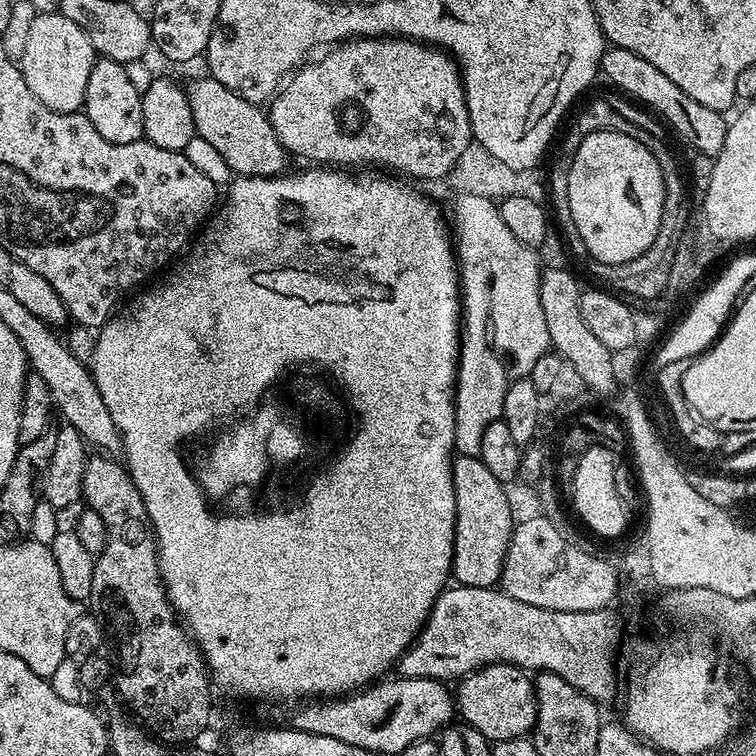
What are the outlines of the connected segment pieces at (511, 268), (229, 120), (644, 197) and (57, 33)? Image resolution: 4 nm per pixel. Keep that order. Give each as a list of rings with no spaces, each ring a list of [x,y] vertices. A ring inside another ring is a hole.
[[[468,193],[457,195],[455,199],[451,223],[454,225],[454,248],[458,253],[462,293],[462,335],[456,369],[455,451],[468,456],[479,456],[486,426],[504,415],[504,399],[509,383],[531,373],[534,362],[538,362],[538,358],[549,351],[550,341],[540,301],[542,264],[536,261],[537,253],[518,242],[514,234],[510,234],[506,222],[502,222],[497,201]]]
[[[211,78],[194,81],[187,85],[186,91],[197,137],[214,146],[236,176],[279,176],[289,167],[290,153],[268,121],[263,107],[250,103],[245,96],[239,96]]]
[[[590,132],[583,139],[572,156],[566,177],[570,214],[585,242],[587,255],[593,256],[600,264],[619,266],[650,250],[658,234],[664,209],[664,170],[654,154],[650,154],[643,139],[621,132]]]
[[[57,10],[52,13],[37,14],[34,18],[19,66],[20,73],[26,78],[26,86],[30,86],[34,98],[38,98],[42,106],[50,106],[50,110],[55,112],[78,112],[84,107],[86,82],[90,82],[90,72],[96,65],[97,59],[98,54],[90,38],[82,30],[82,26],[78,26],[78,22],[66,18]]]

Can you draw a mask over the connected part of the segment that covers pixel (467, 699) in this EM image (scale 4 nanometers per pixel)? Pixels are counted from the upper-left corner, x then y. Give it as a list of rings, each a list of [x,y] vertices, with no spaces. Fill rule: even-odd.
[[[488,664],[470,672],[455,685],[454,704],[463,723],[478,730],[489,742],[519,740],[536,726],[536,685],[533,677],[516,664]]]

